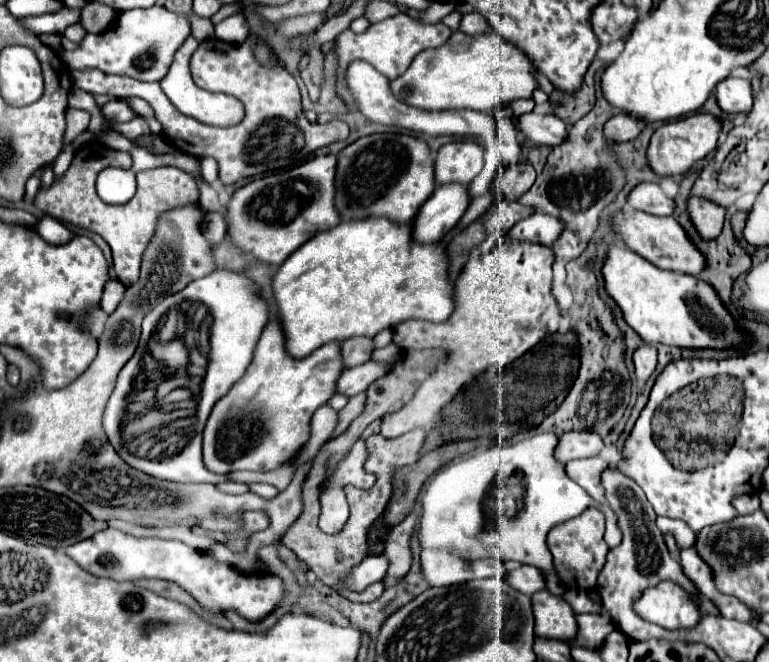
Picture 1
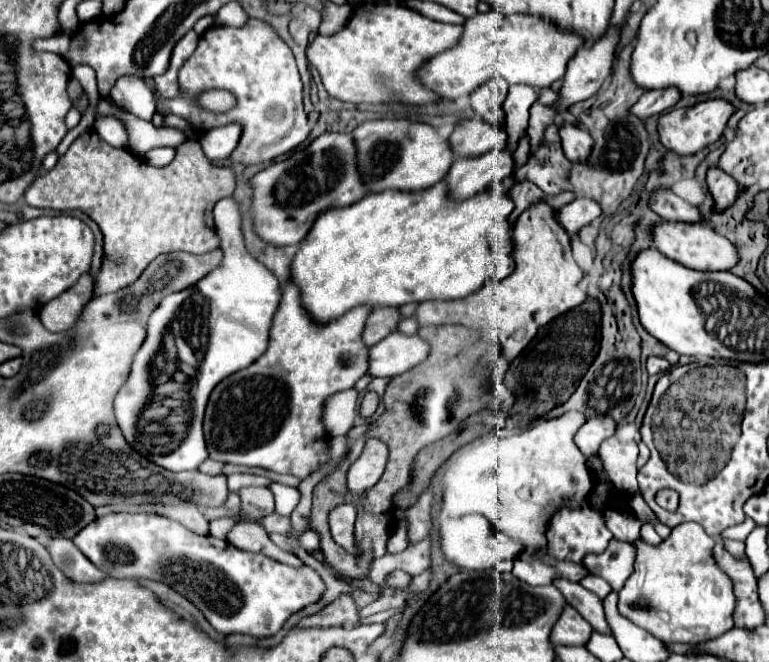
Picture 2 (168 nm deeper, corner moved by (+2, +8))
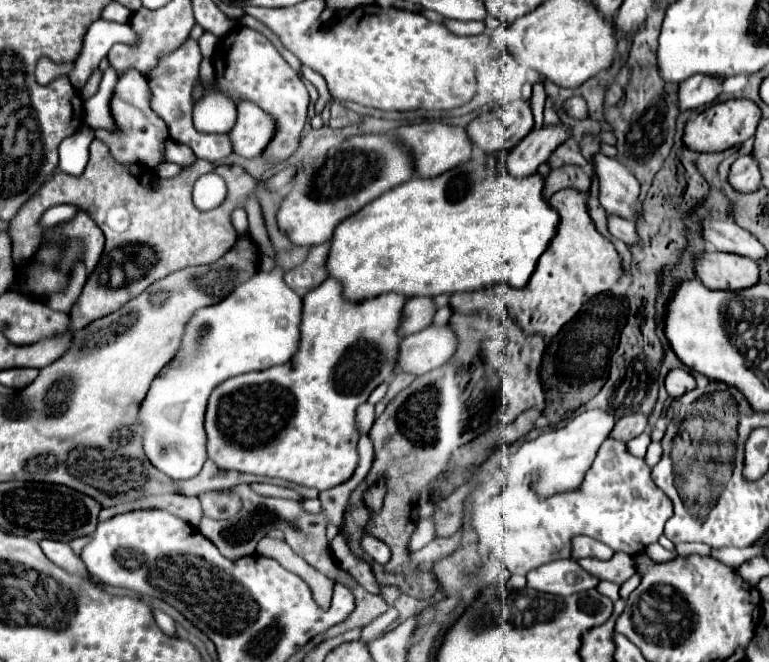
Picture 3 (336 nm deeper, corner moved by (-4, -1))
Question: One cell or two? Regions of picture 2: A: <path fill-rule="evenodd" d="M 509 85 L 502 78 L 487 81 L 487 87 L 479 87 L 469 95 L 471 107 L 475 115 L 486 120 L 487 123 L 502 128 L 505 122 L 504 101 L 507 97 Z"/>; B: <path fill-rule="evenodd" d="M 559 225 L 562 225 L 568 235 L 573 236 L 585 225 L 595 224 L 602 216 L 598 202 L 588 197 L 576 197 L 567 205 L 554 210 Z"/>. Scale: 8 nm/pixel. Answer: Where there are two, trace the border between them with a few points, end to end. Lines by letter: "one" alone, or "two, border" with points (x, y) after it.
A: one
B: one

